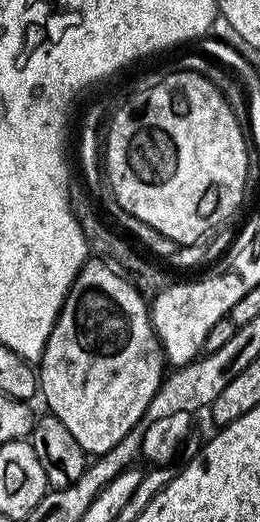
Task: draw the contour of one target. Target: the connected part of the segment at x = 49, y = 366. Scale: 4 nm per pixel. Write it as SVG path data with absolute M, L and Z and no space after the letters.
M89 258L84 266L80 268L76 275L76 280L72 283L72 288L68 290L68 296L64 299L64 304L60 310L60 315L56 318L54 329L50 333L50 337L44 343L44 354L38 360L38 391L41 396L48 398L47 410L58 417L58 421L62 421L62 425L66 425L66 429L70 429L70 433L74 433L74 441L78 441L78 445L82 445L82 449L86 453L93 451L93 456L99 457L106 454L112 447L118 445L127 434L133 431L143 415L149 414L148 406L150 401L156 395L156 391L160 388L162 380L165 378L166 360L162 354L160 340L156 338L156 330L152 328L152 316L150 314L149 304L144 303L144 299L140 296L140 291L125 277L115 266L109 265L103 258Z

